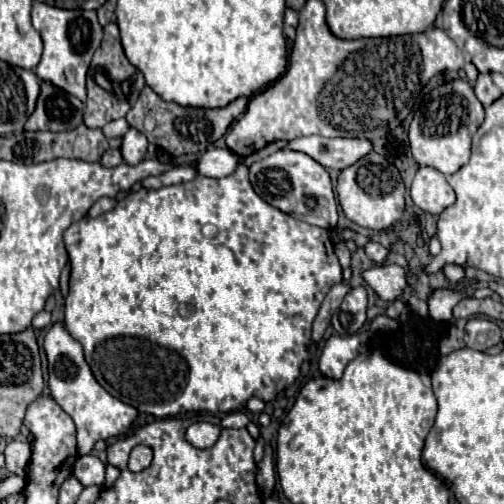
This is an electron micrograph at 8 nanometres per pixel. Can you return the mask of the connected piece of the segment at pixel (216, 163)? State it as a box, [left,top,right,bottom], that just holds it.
[197,148,239,178]

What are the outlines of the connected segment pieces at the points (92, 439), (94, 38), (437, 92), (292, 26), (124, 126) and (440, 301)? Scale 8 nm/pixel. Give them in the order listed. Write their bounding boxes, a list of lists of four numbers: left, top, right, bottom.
[[45,324,139,454],[33,2,103,102],[409,80,483,174],[285,8,299,40],[101,118,129,138],[427,290,463,324]]

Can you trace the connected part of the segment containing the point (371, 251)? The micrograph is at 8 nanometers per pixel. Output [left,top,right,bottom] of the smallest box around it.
[365,242,389,264]

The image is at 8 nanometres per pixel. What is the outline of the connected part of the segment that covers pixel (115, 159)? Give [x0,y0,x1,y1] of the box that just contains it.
[101,150,121,168]

